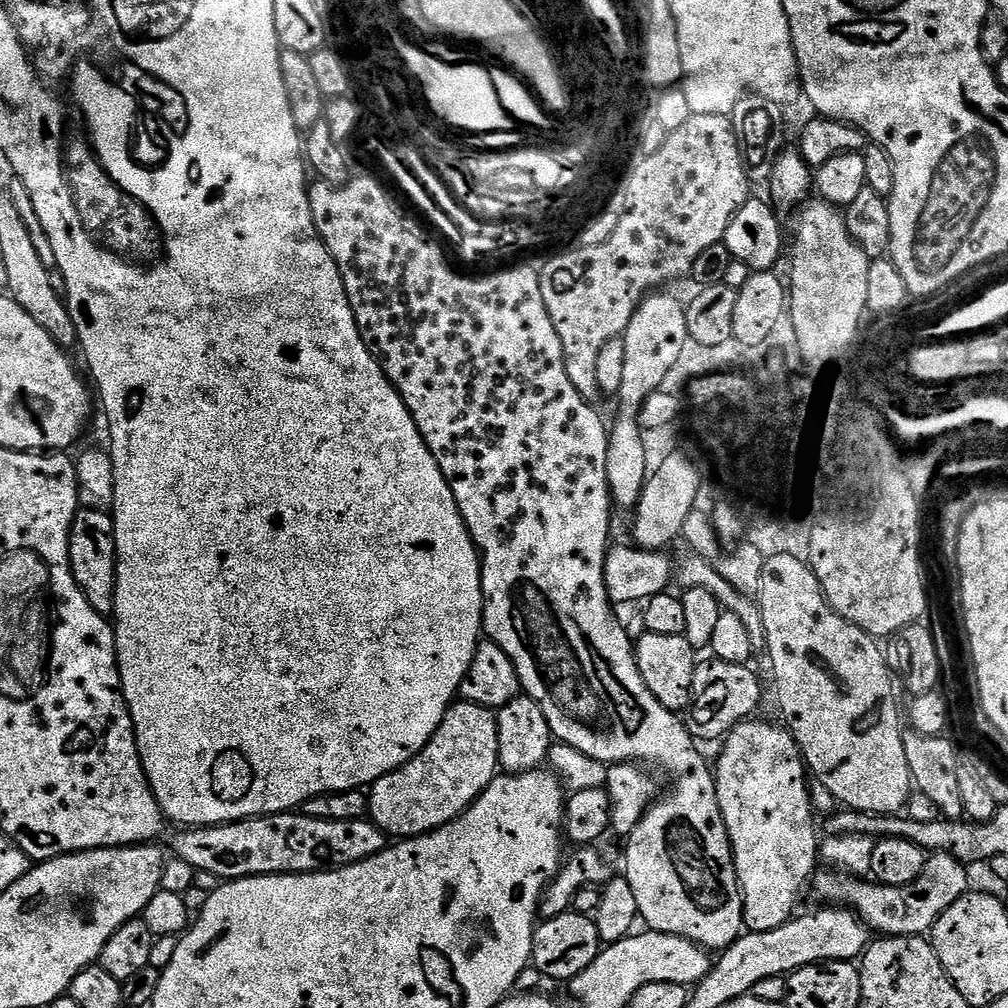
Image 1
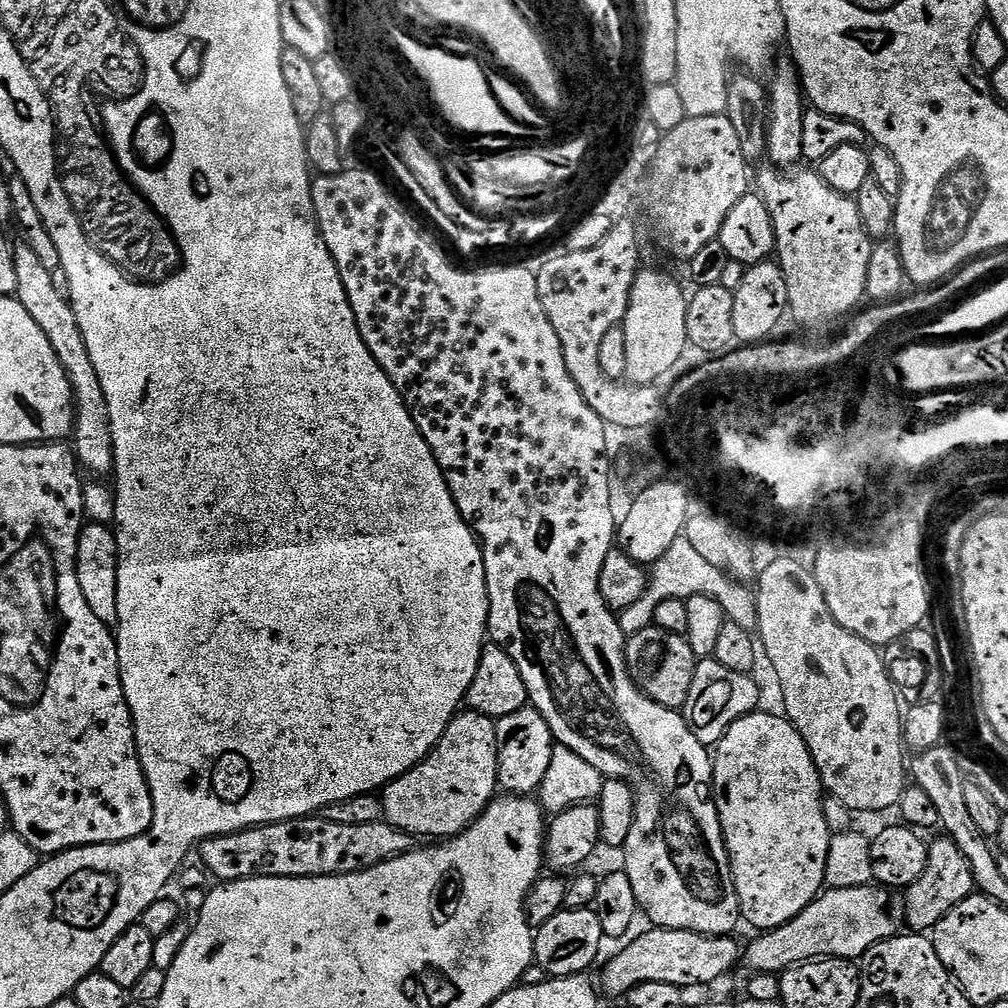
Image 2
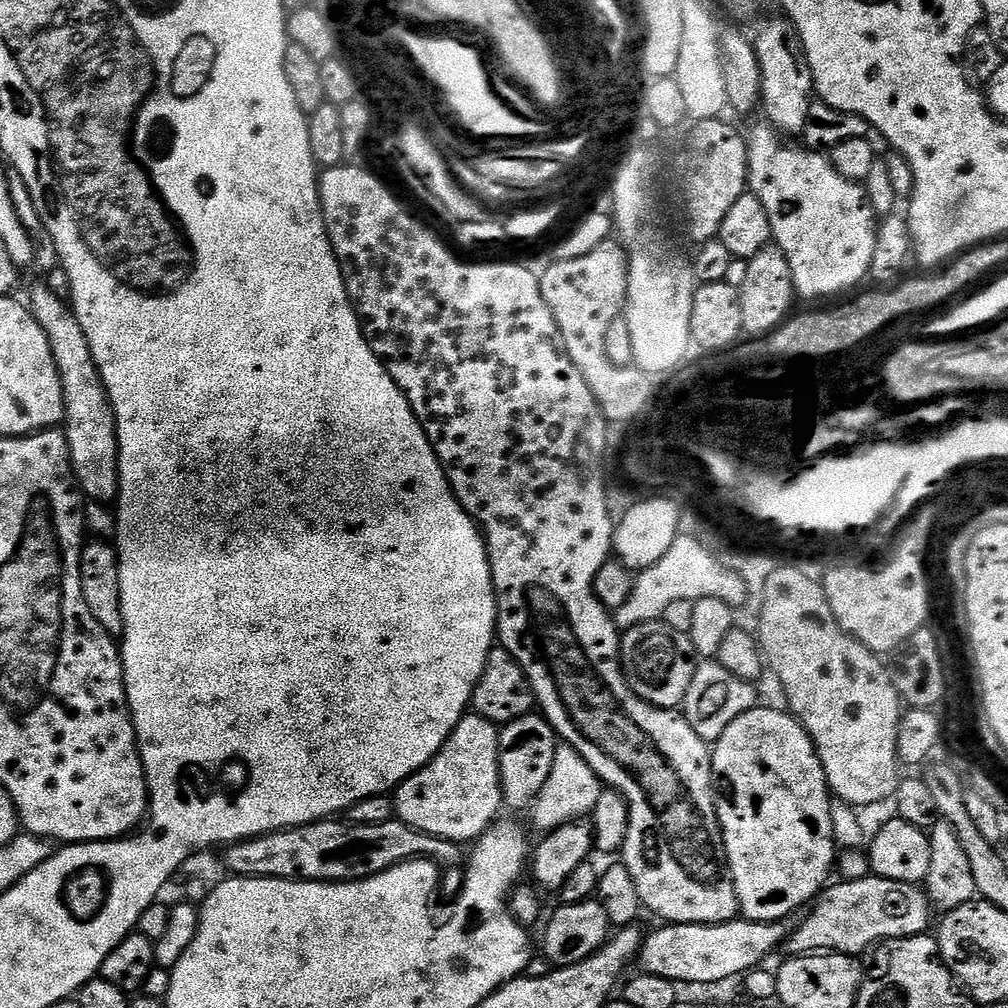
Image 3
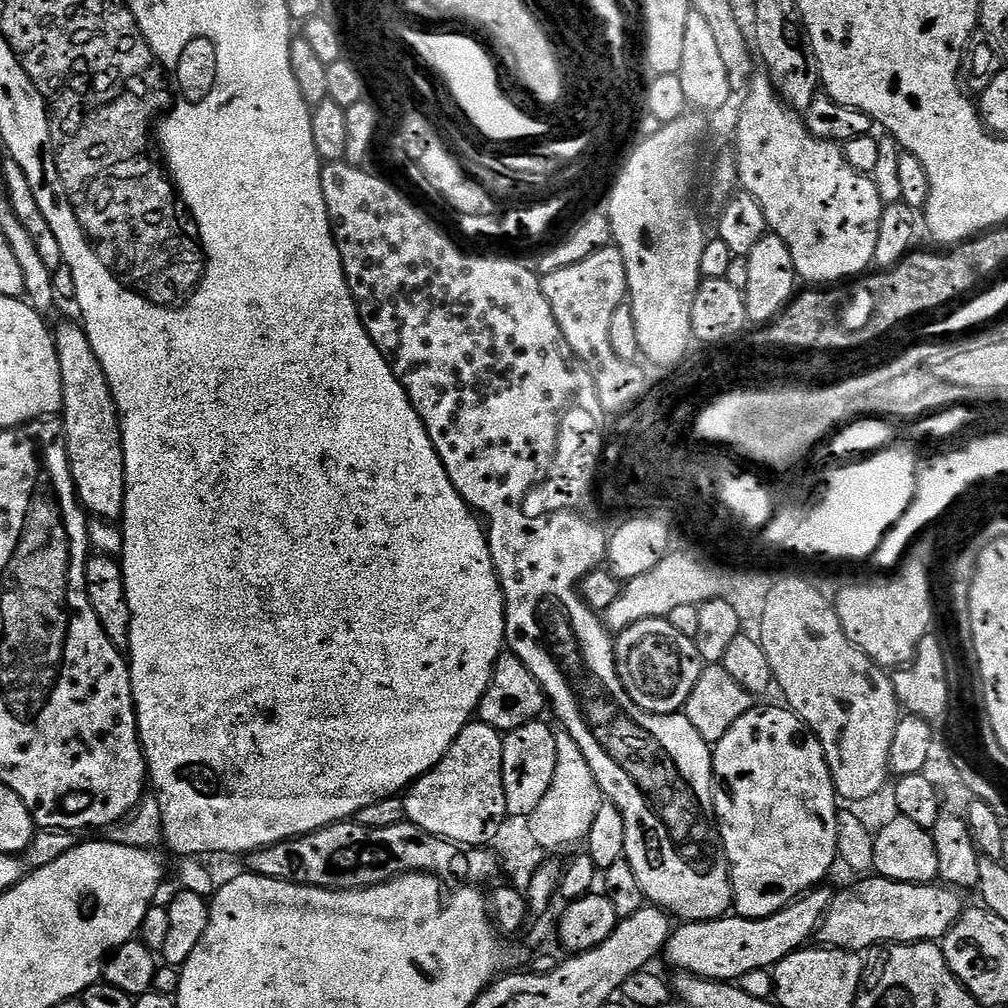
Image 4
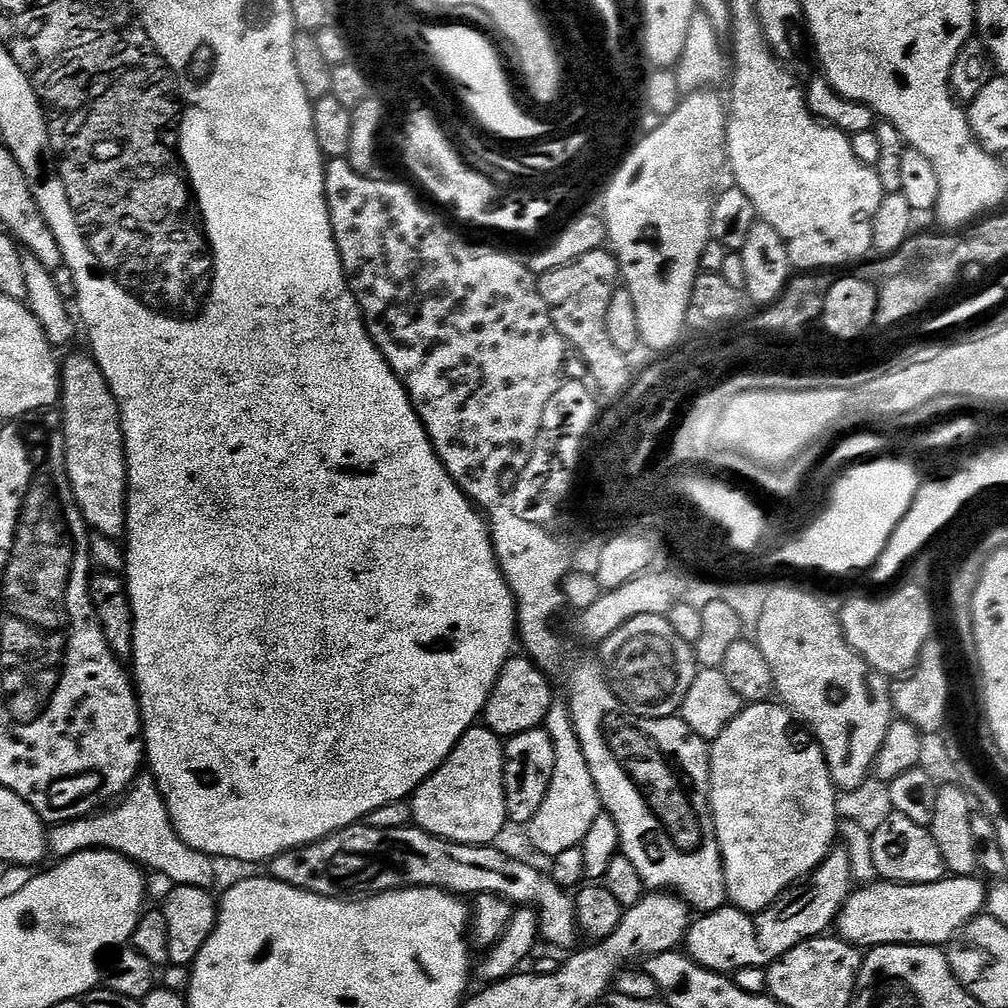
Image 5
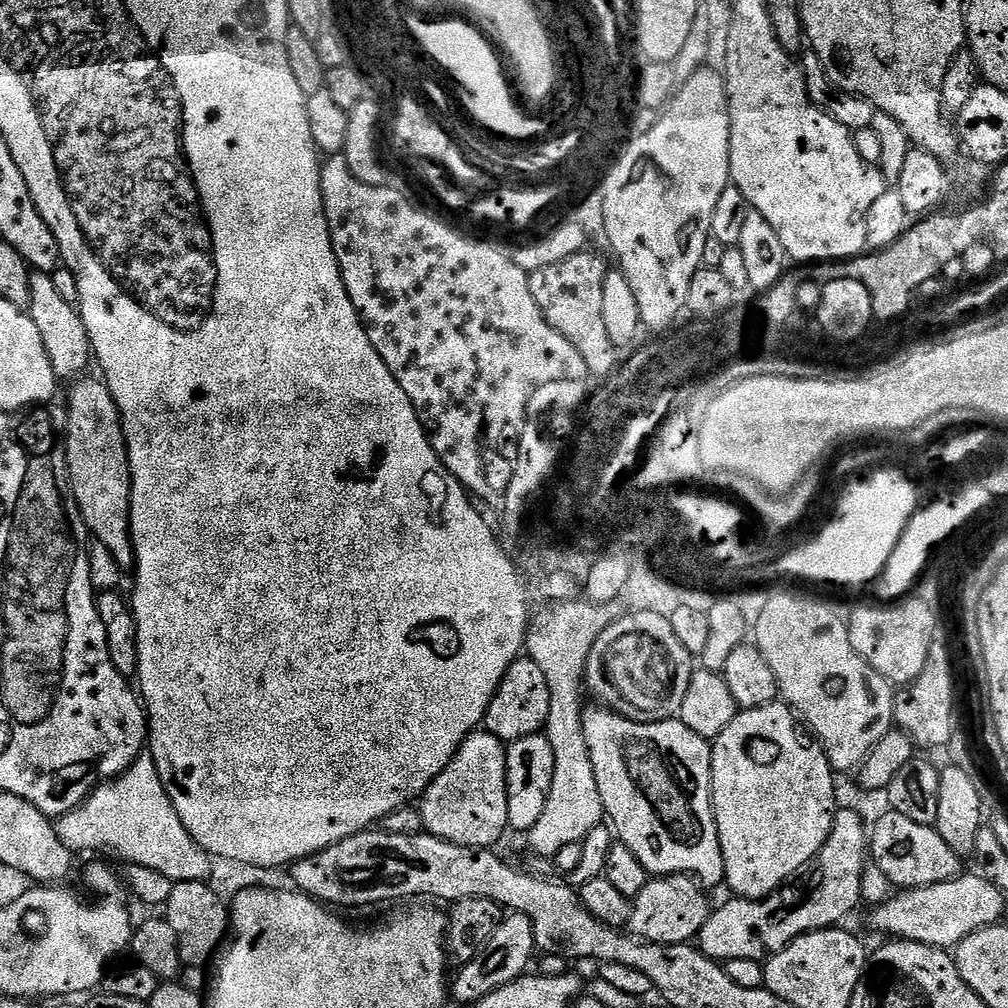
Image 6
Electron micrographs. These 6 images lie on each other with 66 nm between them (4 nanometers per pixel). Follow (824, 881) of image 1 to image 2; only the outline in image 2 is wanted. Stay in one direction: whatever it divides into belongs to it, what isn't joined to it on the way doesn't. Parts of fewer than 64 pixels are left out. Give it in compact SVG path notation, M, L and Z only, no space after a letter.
M941 838L941 840L932 840L928 850L928 865L918 878L903 893L904 896L904 916L908 919L909 929L912 930L931 930L935 928L936 923L958 902L962 902L967 896L973 895L977 891L974 882L974 874L970 870L970 862L966 862L966 854L958 850L958 846L953 840Z

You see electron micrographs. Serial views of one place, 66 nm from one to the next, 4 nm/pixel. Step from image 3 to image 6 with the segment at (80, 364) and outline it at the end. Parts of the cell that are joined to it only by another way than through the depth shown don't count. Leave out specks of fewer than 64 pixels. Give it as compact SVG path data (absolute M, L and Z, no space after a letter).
M85 375L71 385L72 393L66 403L66 435L64 453L68 459L68 481L84 524L88 527L92 540L102 542L110 554L114 554L114 562L122 570L135 565L136 551L132 545L132 471L128 461L128 443L124 437L124 420L120 416L118 406L110 394L103 379Z

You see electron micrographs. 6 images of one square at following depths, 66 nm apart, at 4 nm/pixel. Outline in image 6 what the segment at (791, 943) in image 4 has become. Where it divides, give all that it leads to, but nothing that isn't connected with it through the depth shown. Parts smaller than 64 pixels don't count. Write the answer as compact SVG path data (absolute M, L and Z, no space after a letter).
M841 807L836 813L832 832L822 850L816 855L810 867L795 882L789 882L764 900L741 900L728 898L721 908L717 907L708 915L706 926L702 926L698 937L698 947L711 960L727 962L734 958L750 958L761 962L778 954L794 938L807 932L817 932L819 928L837 927L856 907L861 907L860 891L862 890L863 870L866 865L866 853L870 848L870 832L866 820L850 809Z

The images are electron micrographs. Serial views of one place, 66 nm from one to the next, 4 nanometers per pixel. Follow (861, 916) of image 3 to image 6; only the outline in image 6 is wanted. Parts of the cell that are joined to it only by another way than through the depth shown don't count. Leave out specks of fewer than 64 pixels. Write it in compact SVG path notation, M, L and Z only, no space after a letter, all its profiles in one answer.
M961 874L955 880L947 880L934 886L897 891L884 904L871 909L873 924L871 927L888 938L913 940L919 944L933 944L936 948L952 950L962 942L962 938L966 938L974 930L982 930L992 924L1001 923L1005 919L1004 900L1006 900L1005 893L1000 892L998 886L990 886L986 878L975 874L969 876Z

